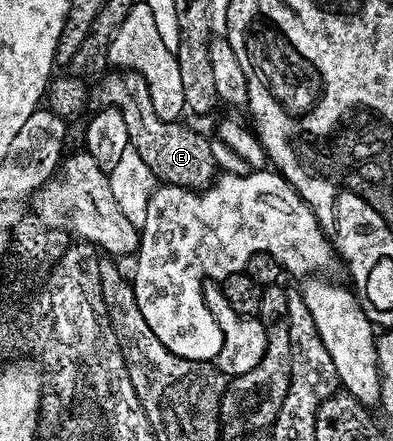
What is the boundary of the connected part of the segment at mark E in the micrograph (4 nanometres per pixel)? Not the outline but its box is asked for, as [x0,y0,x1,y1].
[99,72,217,190]

